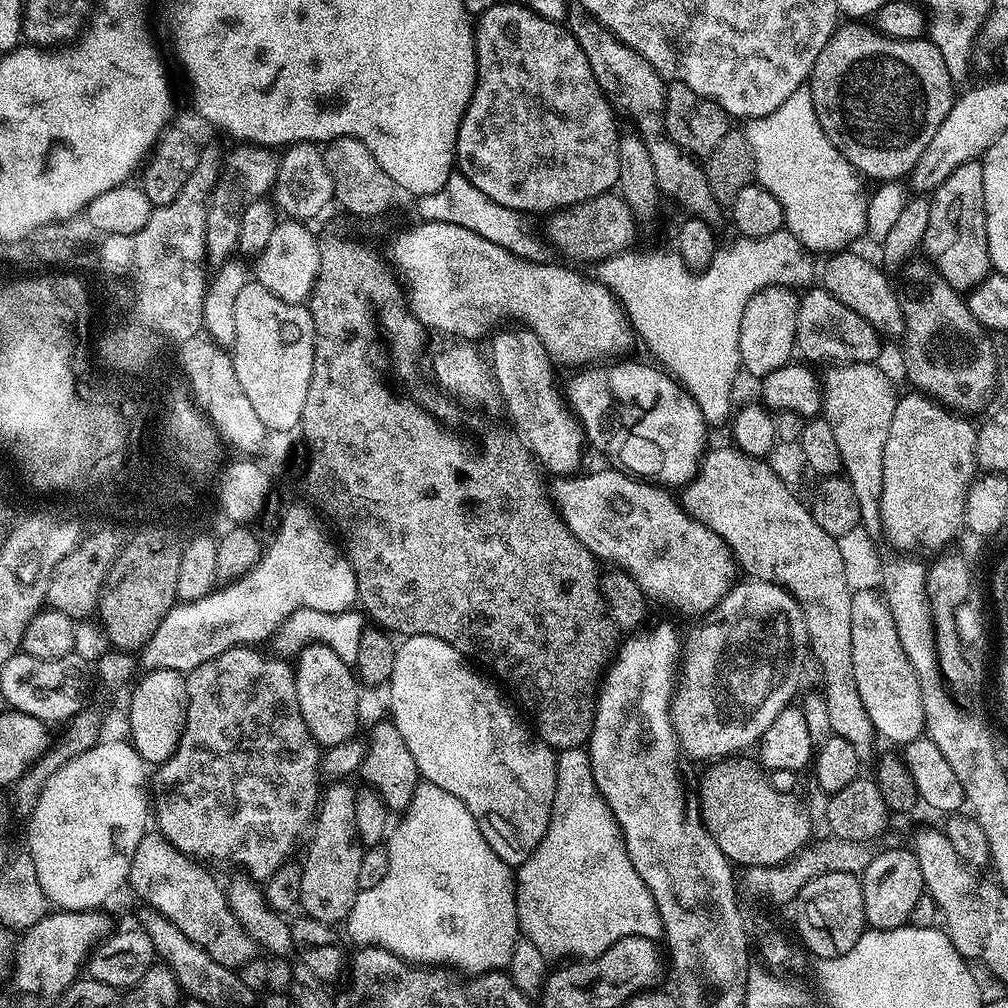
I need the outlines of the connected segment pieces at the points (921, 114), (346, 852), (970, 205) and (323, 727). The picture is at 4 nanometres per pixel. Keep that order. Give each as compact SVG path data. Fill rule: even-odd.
M840 26L832 33L822 50L822 54L818 54L818 58L814 62L812 74L808 78L806 87L812 95L814 110L818 114L818 122L822 126L826 138L830 138L830 142L834 142L837 150L851 162L853 168L856 169L861 177L867 178L869 181L872 179L872 182L900 180L911 173L912 167L918 162L918 158L922 158L922 150L926 150L926 146L930 146L930 138L934 138L934 134L938 134L938 126L942 126L942 118L946 118L946 114L950 114L954 99L954 91L952 92L954 83L950 76L950 71L946 68L946 61L942 58L942 53L938 50L938 46L932 44L930 39L895 40L891 36L881 36L870 28L868 30L856 26L848 26L846 28Z
M332 782L323 789L320 802L306 840L308 853L304 865L298 868L302 878L299 907L303 915L318 918L333 926L347 921L350 910L361 892L358 886L358 870L361 869L365 849L356 835L354 804L357 789L348 782Z
M971 160L958 166L958 170L931 193L930 199L930 226L926 226L923 249L930 252L929 259L936 265L940 276L946 278L957 292L967 293L983 282L992 268L986 238L983 163Z
M317 642L303 645L300 657L294 660L296 689L298 690L298 710L306 718L306 726L316 743L331 746L346 742L357 735L356 723L360 720L361 685L353 665L342 662L330 646Z

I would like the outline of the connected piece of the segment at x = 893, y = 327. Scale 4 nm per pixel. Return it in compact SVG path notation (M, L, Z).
M840 250L827 257L828 265L822 268L822 284L828 289L838 302L846 302L854 314L862 314L870 326L879 332L881 337L888 336L903 337L905 334L904 311L900 305L901 293L892 289L892 284L888 281L888 276L883 272L885 269L879 263L871 264L864 256L859 256L852 250Z

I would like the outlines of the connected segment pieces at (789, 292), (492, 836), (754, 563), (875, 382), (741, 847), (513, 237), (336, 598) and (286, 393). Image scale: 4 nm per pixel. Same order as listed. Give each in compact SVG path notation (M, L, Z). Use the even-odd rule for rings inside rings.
M764 288L746 304L739 330L740 363L745 373L763 378L786 366L794 356L800 296L791 288Z
M433 636L403 637L399 641L396 657L394 658L394 674L389 678L386 685L386 691L388 691L388 708L392 711L390 713L390 719L396 725L398 734L402 734L402 739L406 742L406 750L410 750L410 754L414 754L414 762L421 777L427 783L434 786L442 786L442 790L446 790L446 794L454 794L454 798L461 800L466 806L466 810L470 810L470 814L474 814L474 818L482 830L482 838L486 838L486 842L490 842L490 850L494 850L494 854L498 854L498 858L502 858L502 862L519 866L528 861L530 854L540 845L548 829L550 814L554 806L557 753L545 740L540 739L527 723L524 725L512 713L511 706L500 697L499 690L495 688L497 685L495 683L492 683L493 685L487 684L475 670L477 671L463 654L458 650L454 650L454 646L442 642L442 638L434 638Z
M736 446L716 448L705 451L700 469L683 485L678 499L691 516L702 522L732 552L739 571L745 577L754 580L765 580L771 584L783 584L792 596L800 603L800 609L806 618L808 646L813 661L820 663L820 676L824 679L822 691L826 698L826 707L830 713L830 726L833 733L846 738L862 754L868 754L872 748L872 739L877 739L875 726L862 704L858 694L857 679L854 678L854 663L851 653L850 608L853 591L846 584L845 567L837 537L826 534L818 522L814 522L809 505L795 496L794 488L787 485L774 472L768 462L756 459L740 451Z
M873 362L833 367L832 377L826 380L822 409L830 422L830 430L834 430L834 442L838 442L843 475L850 486L854 486L854 498L858 498L860 523L873 538L879 537L882 532L882 450L886 450L886 434L890 434L890 418L894 418L894 406L898 399L898 391L892 385L891 378L880 366Z
M740 762L727 771L720 770L706 777L704 785L698 788L700 815L704 817L704 825L714 842L718 842L722 854L726 854L726 858L732 861L733 865L744 864L745 869L773 868L776 864L787 864L809 846L813 839L812 816L796 792L782 794L782 790L774 790L767 775L755 763L753 764Z
M459 174L449 175L446 186L442 190L434 190L434 194L426 194L419 197L421 221L450 222L454 226L466 226L466 230L474 230L474 234L482 234L482 238L494 242L494 246L502 246L502 250L508 250L514 256L520 256L523 260L540 262L545 259L544 244L532 225L531 215L519 212L506 206L498 206L494 198L486 198L474 182L470 182Z
M307 503L304 504L292 504L285 510L280 529L273 534L269 544L267 541L255 566L243 576L235 577L225 588L217 587L197 600L186 600L173 606L166 618L162 618L158 630L154 630L147 644L143 645L142 664L145 669L161 668L187 674L231 648L263 645L263 640L270 639L284 623L287 625L300 608L347 612L357 603L356 579L347 555L328 541L324 533L325 525L318 519L317 513Z
M250 282L242 286L238 299L234 301L234 330L236 342L230 355L239 385L250 398L255 413L262 418L266 428L291 433L291 428L295 429L302 418L302 406L306 402L306 390L310 390L310 374L314 366L316 335L311 307L282 302L282 298L270 294L266 286Z

